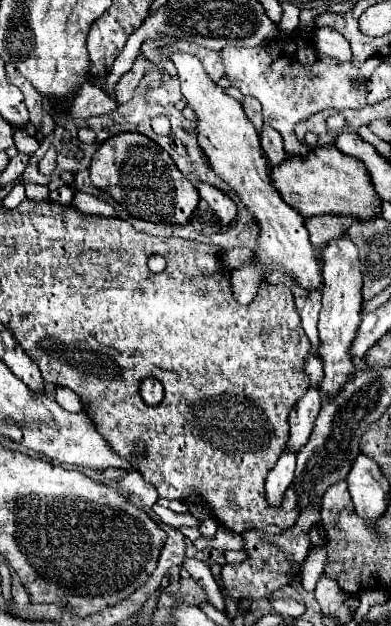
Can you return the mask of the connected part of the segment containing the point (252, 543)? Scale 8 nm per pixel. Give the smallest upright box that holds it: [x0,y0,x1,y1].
[220,497,322,599]

